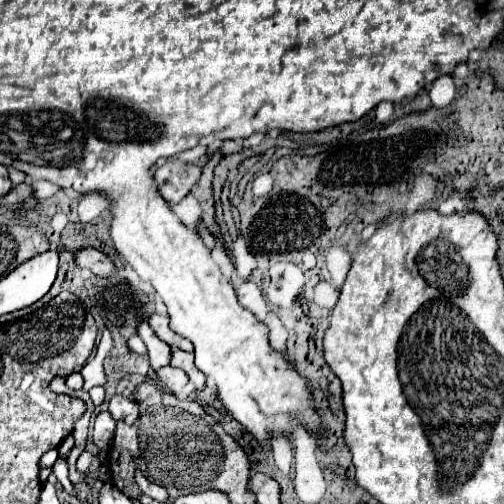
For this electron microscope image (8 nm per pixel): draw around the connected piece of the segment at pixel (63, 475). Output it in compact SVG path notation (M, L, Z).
M58 460L58 462L54 464L54 474L56 474L56 478L60 480L60 484L64 486L64 490L66 490L70 496L78 496L76 490L74 490L74 486L72 486L72 482L68 480L68 466L66 466L64 460Z

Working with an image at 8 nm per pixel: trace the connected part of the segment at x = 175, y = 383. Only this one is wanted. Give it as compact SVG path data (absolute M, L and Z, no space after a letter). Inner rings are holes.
M164 366L160 370L156 370L160 382L164 382L170 392L178 394L186 384L188 384L188 376L184 374L184 370L178 370L178 368L172 368L172 366Z

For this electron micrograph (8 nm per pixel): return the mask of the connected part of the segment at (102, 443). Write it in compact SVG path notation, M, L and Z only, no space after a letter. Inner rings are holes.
M100 412L94 420L94 430L92 430L94 446L98 446L98 450L108 450L114 440L114 430L116 430L116 420L110 416L110 412Z

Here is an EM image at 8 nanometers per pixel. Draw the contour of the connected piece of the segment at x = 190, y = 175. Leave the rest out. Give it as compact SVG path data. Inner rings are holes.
M170 158L164 166L160 166L154 174L160 194L172 202L178 204L198 182L200 178L200 168L194 164L184 164L176 158Z

